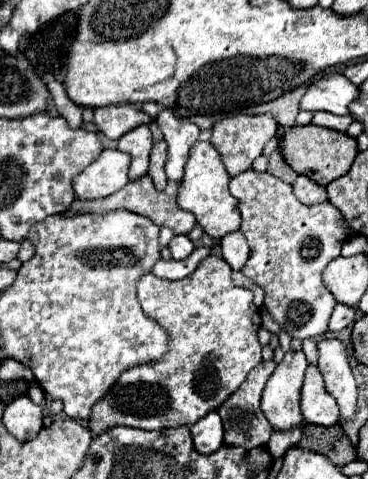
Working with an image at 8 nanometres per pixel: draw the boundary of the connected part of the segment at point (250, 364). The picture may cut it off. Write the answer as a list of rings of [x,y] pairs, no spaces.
[[[210,254],[200,262],[200,266],[180,280],[164,280],[154,274],[146,274],[138,282],[138,300],[142,310],[162,324],[170,334],[170,352],[152,364],[136,366],[126,370],[112,390],[92,408],[90,432],[92,438],[112,426],[134,426],[142,430],[162,430],[174,426],[190,426],[204,418],[208,412],[216,410],[224,400],[228,400],[240,384],[246,380],[248,372],[262,362],[258,328],[262,326],[260,308],[252,302],[252,292],[240,288],[232,282],[232,268],[226,260]]]

